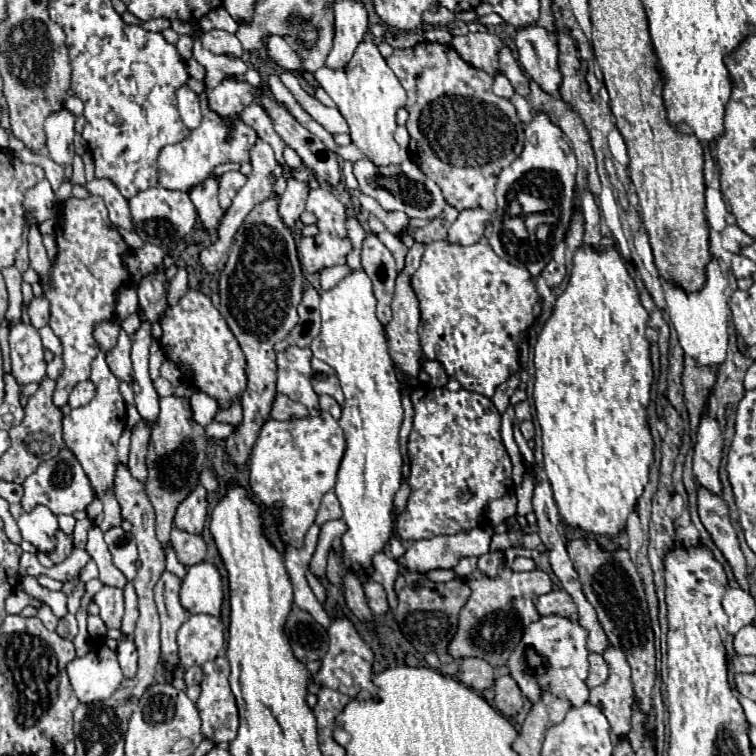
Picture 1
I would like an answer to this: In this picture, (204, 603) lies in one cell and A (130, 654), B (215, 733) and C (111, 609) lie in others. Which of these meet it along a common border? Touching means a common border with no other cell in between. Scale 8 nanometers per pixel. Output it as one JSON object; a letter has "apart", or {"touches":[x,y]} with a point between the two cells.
{"A":"apart","B":"apart","C":"apart"}

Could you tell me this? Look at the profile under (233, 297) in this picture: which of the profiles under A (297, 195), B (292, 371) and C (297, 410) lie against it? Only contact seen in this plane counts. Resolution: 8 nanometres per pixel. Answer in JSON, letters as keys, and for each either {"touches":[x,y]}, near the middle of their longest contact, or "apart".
{"A":{"touches":[280,215]},"B":{"touches":[276,372]},"C":{"touches":[271,404]}}

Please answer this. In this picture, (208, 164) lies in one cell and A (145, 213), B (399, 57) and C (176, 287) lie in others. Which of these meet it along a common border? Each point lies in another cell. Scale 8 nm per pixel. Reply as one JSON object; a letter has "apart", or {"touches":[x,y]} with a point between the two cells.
{"A":{"touches":[171,189]},"B":"apart","C":"apart"}

